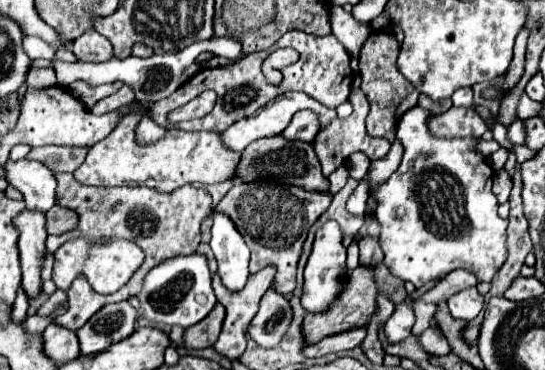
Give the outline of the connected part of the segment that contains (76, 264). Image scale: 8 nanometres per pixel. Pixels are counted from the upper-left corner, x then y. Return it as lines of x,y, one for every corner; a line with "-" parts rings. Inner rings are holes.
74,238
62,244
56,252
54,262
54,274
52,280
60,290
68,290
70,284
78,274
86,274
90,286
98,294
112,294
120,290
128,282
128,278
134,274
134,270
142,264
144,252
130,240
112,240
108,244
90,244
86,238

